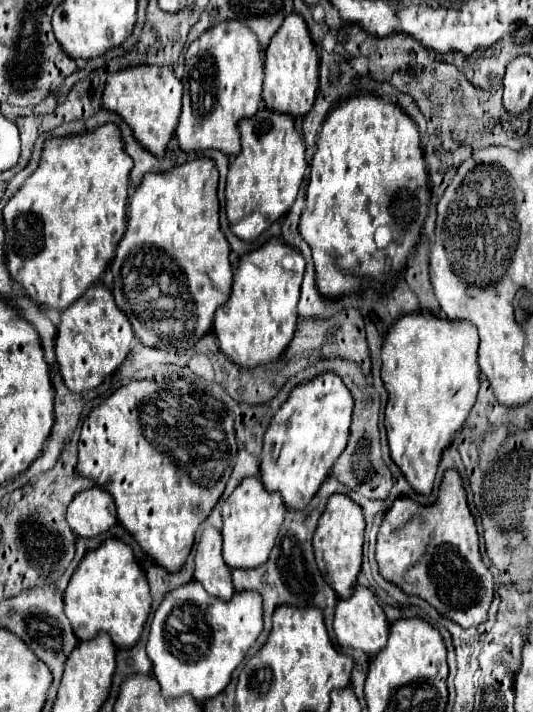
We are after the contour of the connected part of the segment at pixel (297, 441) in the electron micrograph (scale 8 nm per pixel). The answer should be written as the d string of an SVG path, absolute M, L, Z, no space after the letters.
M324 373L296 387L276 411L262 451L262 483L284 497L288 509L304 509L330 475L336 459L346 449L352 423L352 395L338 375Z

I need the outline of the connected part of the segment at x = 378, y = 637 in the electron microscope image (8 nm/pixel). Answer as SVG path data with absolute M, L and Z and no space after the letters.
M354 587L354 593L350 599L340 599L336 605L336 617L334 617L334 631L336 631L336 641L342 647L354 647L360 649L368 655L376 655L382 647L386 647L388 633L390 633L390 623L384 617L382 607L376 603L376 597L372 595L370 589L366 587Z

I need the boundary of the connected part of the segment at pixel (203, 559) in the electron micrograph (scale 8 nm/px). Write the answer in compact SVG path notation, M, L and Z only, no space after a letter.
M206 527L202 531L196 551L194 579L202 583L210 595L222 601L228 601L234 595L230 567L222 559L222 533L216 527Z

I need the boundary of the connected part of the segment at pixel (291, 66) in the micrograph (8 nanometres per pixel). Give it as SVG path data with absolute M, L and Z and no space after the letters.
M288 15L272 37L266 49L266 77L264 77L264 103L272 111L288 113L292 117L304 117L318 93L318 53L314 39L300 15Z

